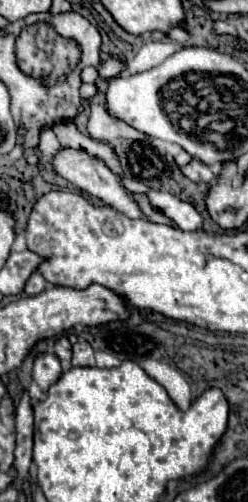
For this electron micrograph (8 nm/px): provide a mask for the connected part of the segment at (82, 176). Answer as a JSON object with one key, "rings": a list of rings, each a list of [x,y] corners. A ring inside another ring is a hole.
{"rings":[[[61,146],[61,148],[57,150],[57,154],[53,156],[53,160],[51,160],[51,166],[53,166],[53,170],[55,170],[59,176],[63,176],[67,182],[71,182],[73,186],[77,186],[79,190],[83,190],[83,192],[87,192],[87,194],[91,194],[91,196],[101,198],[105,204],[113,206],[113,208],[119,210],[121,214],[125,214],[125,216],[129,216],[129,218],[141,218],[141,216],[143,216],[141,208],[125,194],[125,188],[121,188],[119,178],[105,166],[105,162],[103,162],[101,158],[91,156],[91,154],[83,152],[83,150],[75,150],[75,148]]]}

